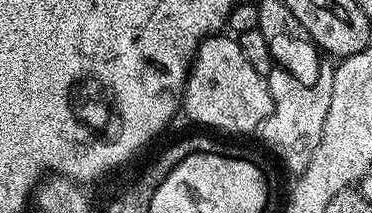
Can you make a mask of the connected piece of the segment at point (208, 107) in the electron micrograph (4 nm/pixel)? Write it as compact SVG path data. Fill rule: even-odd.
M215 34L202 41L202 45L198 47L190 65L190 74L186 77L186 87L182 90L180 108L183 113L187 112L196 123L203 124L206 128L223 128L226 132L250 132L253 128L254 131L261 129L268 114L274 109L274 99L267 77L252 70L248 58L244 58L244 53L240 51L237 39L230 34Z

